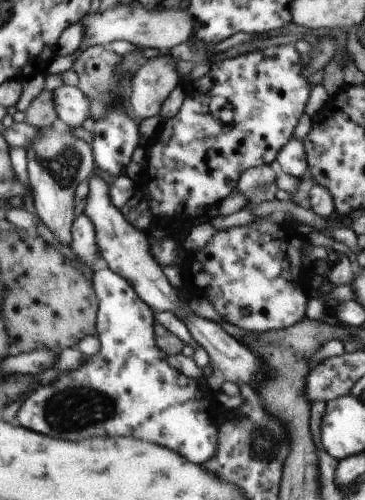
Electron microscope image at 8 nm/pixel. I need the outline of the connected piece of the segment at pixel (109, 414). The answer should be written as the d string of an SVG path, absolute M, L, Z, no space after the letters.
M108 268L92 274L92 285L99 298L99 313L96 337L100 348L93 356L83 359L74 370L60 374L54 382L38 386L30 392L16 412L16 422L22 428L32 428L32 432L44 432L46 436L56 436L62 440L85 440L93 437L140 438L146 442L172 448L186 456L194 464L202 465L214 456L218 446L218 427L210 421L207 410L212 393L199 385L197 380L186 378L176 369L170 368L167 357L154 342L153 312L126 283Z

